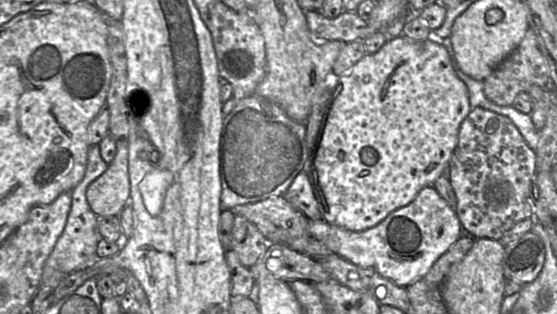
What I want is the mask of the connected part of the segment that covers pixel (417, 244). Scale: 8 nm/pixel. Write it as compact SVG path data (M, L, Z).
M433 186L420 190L415 199L408 205L391 212L384 220L363 231L351 231L329 224L325 220L309 220L307 233L325 244L329 250L351 263L372 268L381 276L391 280L400 287L407 287L424 277L435 261L443 255L464 233L460 220L453 206L445 201Z

